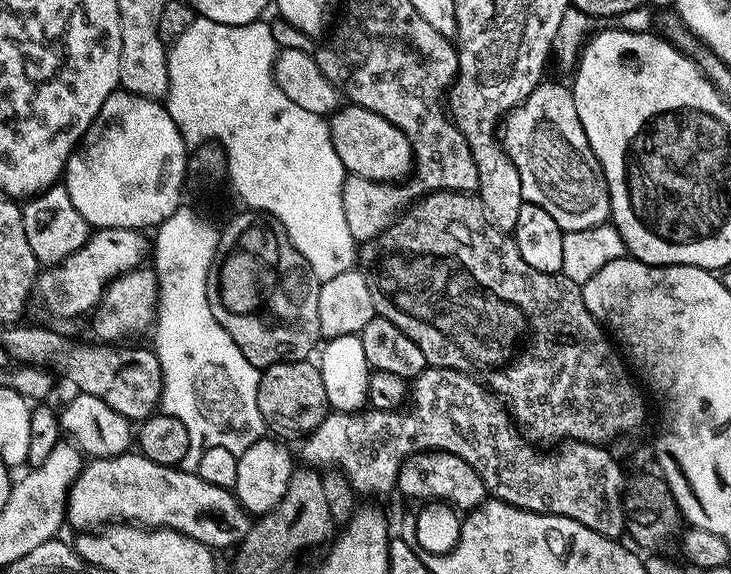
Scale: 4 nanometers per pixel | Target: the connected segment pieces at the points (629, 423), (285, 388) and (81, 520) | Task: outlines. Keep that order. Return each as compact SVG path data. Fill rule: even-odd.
M429 192L427 196L416 201L403 216L399 216L380 237L365 243L359 249L358 260L359 263L361 260L365 264L363 273L370 286L370 298L374 298L377 313L394 322L394 326L398 326L398 330L402 330L406 338L414 338L414 342L418 342L418 350L422 350L429 366L464 372L468 376L476 377L497 397L508 396L507 411L529 441L556 439L559 441L563 438L568 442L604 446L615 440L617 436L632 434L639 429L636 427L644 420L644 396L632 385L632 380L628 377L629 365L614 347L609 333L594 319L590 310L586 310L581 285L570 282L570 278L566 278L563 274L546 274L542 270L534 270L534 266L529 266L522 259L522 254L518 254L515 239L509 233L495 228L488 219L479 195L463 192Z
M308 358L287 360L263 369L257 394L258 409L261 410L265 425L272 427L273 424L284 432L310 433L322 423L330 411L320 369Z
M132 450L125 452L123 456L111 456L101 460L89 459L80 469L72 489L68 491L66 524L69 529L76 528L77 533L82 533L99 530L113 522L131 522L147 529L172 528L175 532L186 534L213 550L235 549L253 526L250 513L240 505L240 499L236 497L235 491L222 484L211 484L195 471L185 471L180 466L155 464L150 462L150 458Z

